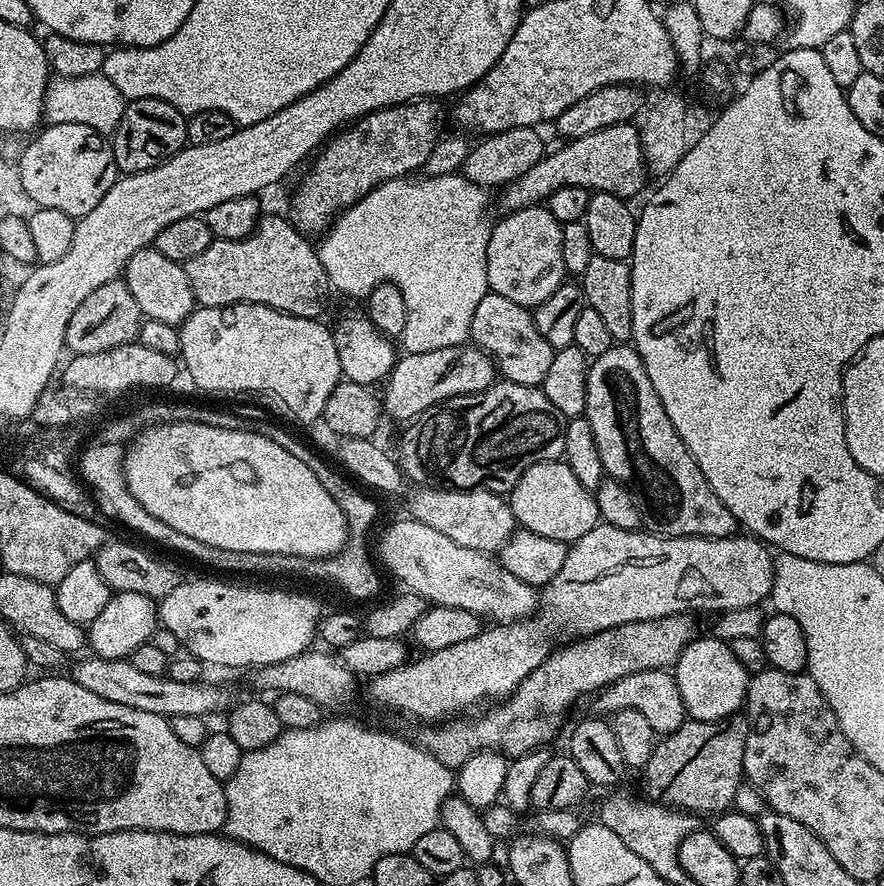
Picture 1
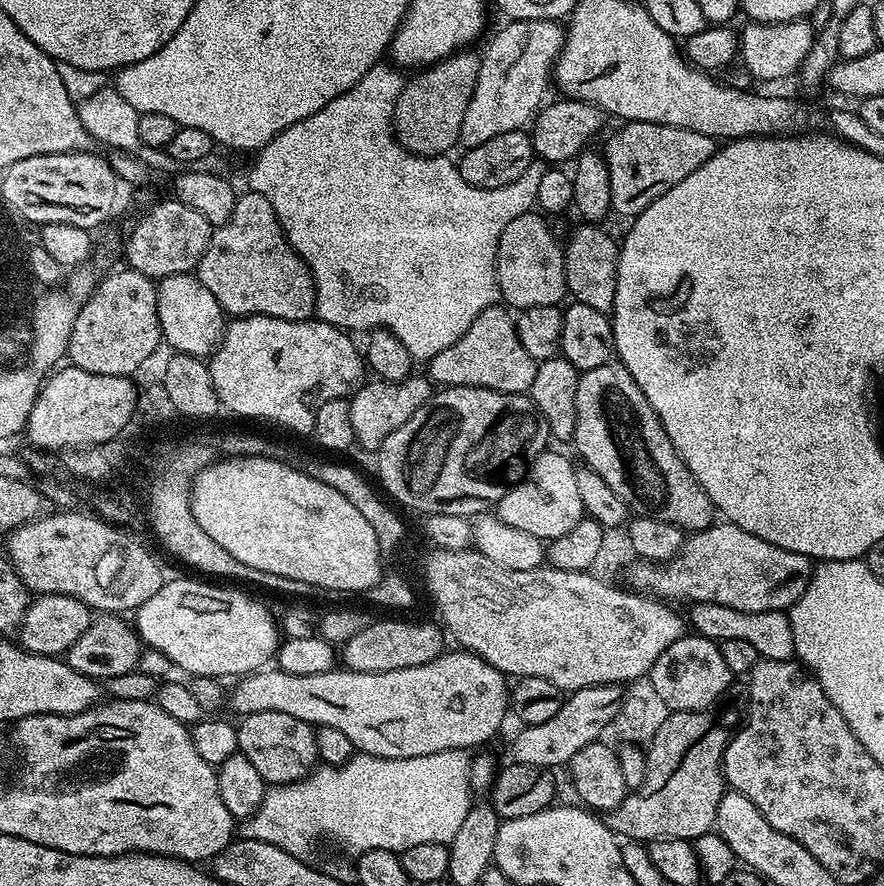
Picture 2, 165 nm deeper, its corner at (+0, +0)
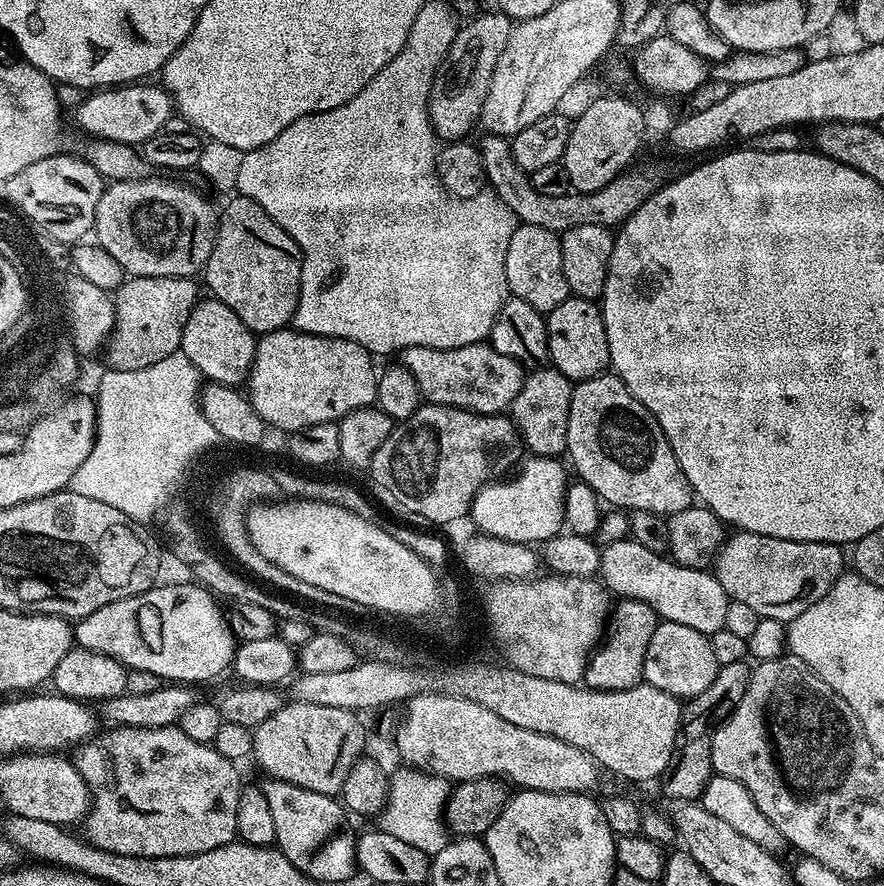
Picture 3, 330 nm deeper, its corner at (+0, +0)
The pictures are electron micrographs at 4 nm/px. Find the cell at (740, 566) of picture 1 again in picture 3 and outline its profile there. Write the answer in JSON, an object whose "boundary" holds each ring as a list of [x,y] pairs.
{"boundary":[[[736,530],[727,537],[724,547],[721,549],[721,554],[714,562],[714,575],[722,586],[722,590],[726,590],[729,601],[740,604],[745,604],[750,611],[753,612],[753,617],[763,618],[765,620],[783,620],[785,622],[798,618],[798,614],[802,614],[802,610],[806,610],[810,606],[814,606],[814,602],[818,602],[818,598],[822,598],[830,590],[830,586],[834,586],[834,582],[838,577],[843,576],[846,571],[846,552],[839,544],[827,544],[826,542],[790,542],[782,538],[770,538],[762,534],[754,534],[753,532],[745,532]]]}

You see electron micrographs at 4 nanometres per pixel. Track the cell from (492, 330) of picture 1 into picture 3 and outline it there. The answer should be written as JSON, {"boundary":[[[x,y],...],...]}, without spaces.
{"boundary":[[[488,342],[450,350],[430,346],[406,348],[402,353],[402,365],[414,376],[421,397],[427,403],[461,408],[477,412],[480,416],[494,416],[511,409],[526,375],[526,369],[514,362],[514,358],[498,354],[498,350],[494,350]]]}

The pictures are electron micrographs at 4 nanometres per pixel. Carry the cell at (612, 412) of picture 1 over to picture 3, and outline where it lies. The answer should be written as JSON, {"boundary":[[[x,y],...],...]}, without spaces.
{"boundary":[[[601,374],[581,380],[573,387],[566,456],[572,459],[576,476],[587,483],[605,505],[608,503],[613,509],[653,512],[656,516],[667,518],[693,507],[692,487],[686,474],[682,474],[682,466],[678,466],[678,458],[674,458],[674,450],[662,426],[658,426],[650,410],[646,410],[646,406],[642,406],[642,402],[638,402],[630,390],[626,390],[615,374]]]}

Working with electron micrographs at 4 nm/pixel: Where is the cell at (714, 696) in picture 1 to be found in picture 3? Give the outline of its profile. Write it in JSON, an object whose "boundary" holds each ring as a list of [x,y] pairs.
{"boundary":[[[660,620],[650,637],[650,646],[646,646],[642,680],[674,697],[691,698],[702,694],[702,690],[714,682],[719,669],[720,663],[714,658],[714,650],[705,633],[690,630],[690,626],[678,626],[678,622]]]}

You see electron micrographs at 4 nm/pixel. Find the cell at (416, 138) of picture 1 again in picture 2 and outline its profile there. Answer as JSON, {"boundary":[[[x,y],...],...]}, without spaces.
{"boundary":[[[461,50],[437,64],[429,64],[405,79],[404,89],[396,103],[394,127],[396,139],[406,149],[419,156],[442,156],[460,144],[462,118],[470,106],[470,94],[478,86],[479,51]]]}

